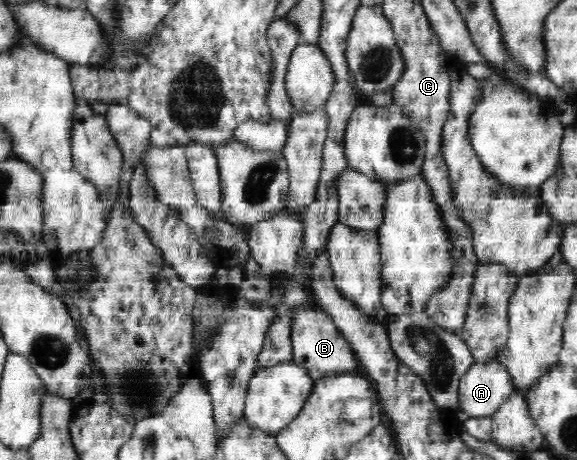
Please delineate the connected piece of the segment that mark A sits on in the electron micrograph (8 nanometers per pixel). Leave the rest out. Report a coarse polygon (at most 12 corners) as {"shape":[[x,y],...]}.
{"shape":[[497,359],[459,381],[459,409],[491,416],[514,388]]}

